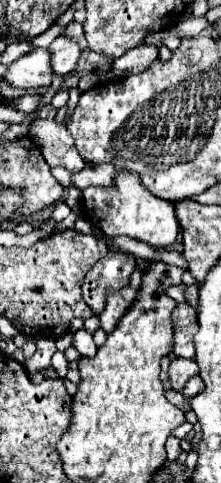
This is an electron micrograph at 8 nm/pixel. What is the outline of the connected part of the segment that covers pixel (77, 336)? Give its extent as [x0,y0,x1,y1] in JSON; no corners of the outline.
[72,329,96,357]

